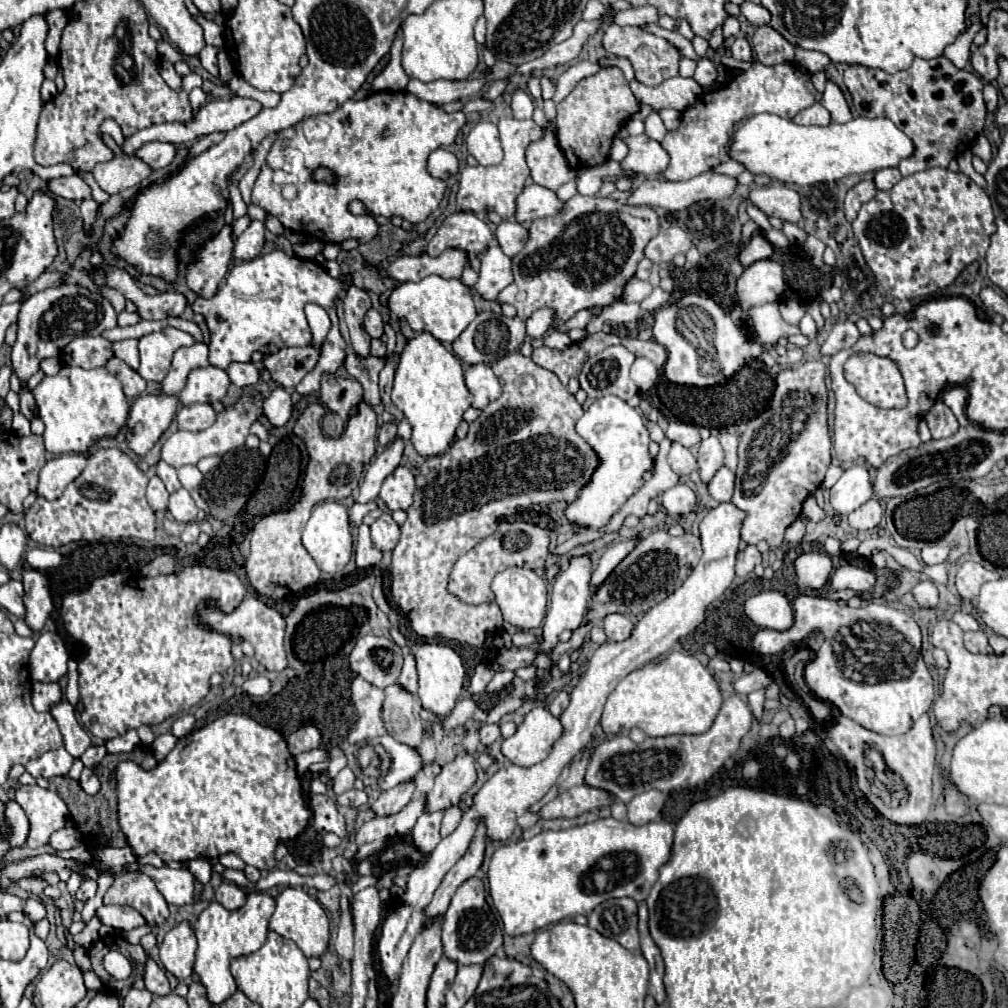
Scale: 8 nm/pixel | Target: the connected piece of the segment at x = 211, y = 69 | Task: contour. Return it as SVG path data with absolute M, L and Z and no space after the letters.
M205 46L201 52L199 52L199 58L201 58L201 64L203 68L211 74L211 76L219 76L217 74L217 54L219 54L219 46Z

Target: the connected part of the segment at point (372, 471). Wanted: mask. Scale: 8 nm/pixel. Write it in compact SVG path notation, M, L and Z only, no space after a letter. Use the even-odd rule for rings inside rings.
M397 438L389 448L385 448L369 466L369 470L365 472L363 484L359 488L359 498L357 502L373 502L379 496L381 484L383 480L399 466L403 456L403 440Z

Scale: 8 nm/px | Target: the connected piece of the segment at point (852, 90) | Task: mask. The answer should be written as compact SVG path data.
M943 56L933 60L917 58L909 70L895 74L855 64L845 70L843 82L859 116L889 118L913 140L915 152L909 158L903 158L897 166L903 176L911 176L933 166L947 168L953 158L973 146L985 124L987 110L981 96L981 78L973 72L955 68Z

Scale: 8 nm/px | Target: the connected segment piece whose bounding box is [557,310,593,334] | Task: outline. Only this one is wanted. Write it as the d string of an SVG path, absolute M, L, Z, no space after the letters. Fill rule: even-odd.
M581 310L581 312L577 312L573 318L569 318L565 324L561 324L561 326L557 326L557 332L563 332L563 334L567 334L569 330L573 330L573 328L585 328L587 324L589 324L589 320L591 320L593 316L591 316L591 312L589 310Z

